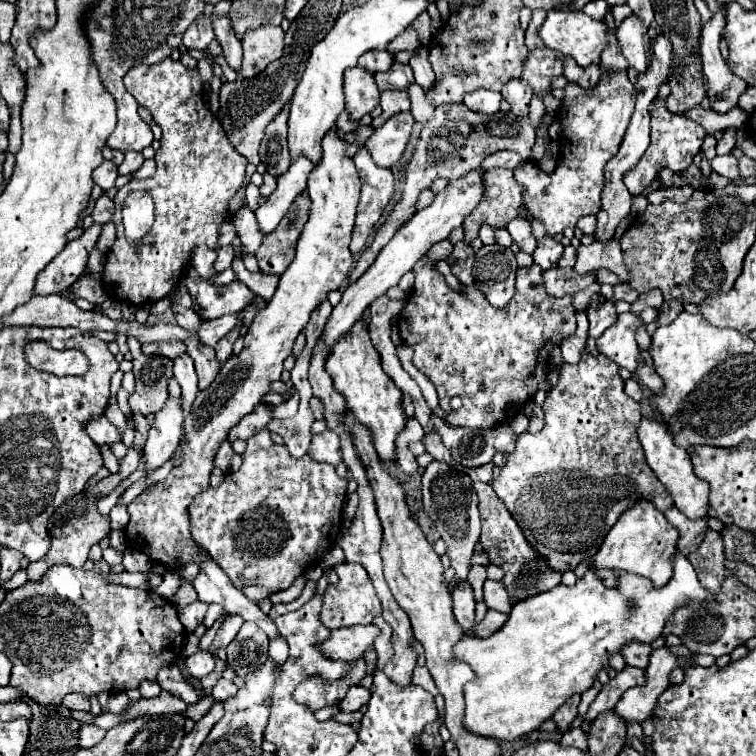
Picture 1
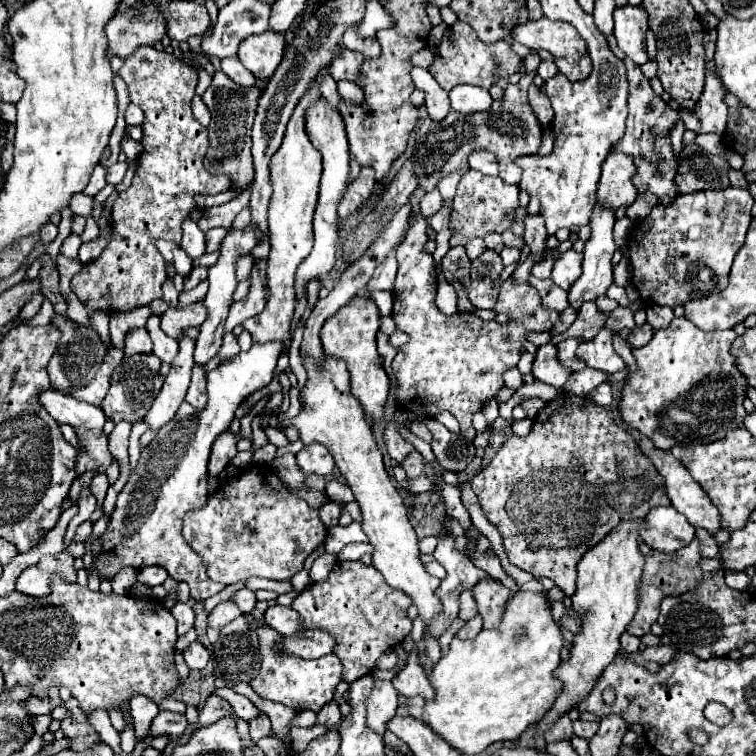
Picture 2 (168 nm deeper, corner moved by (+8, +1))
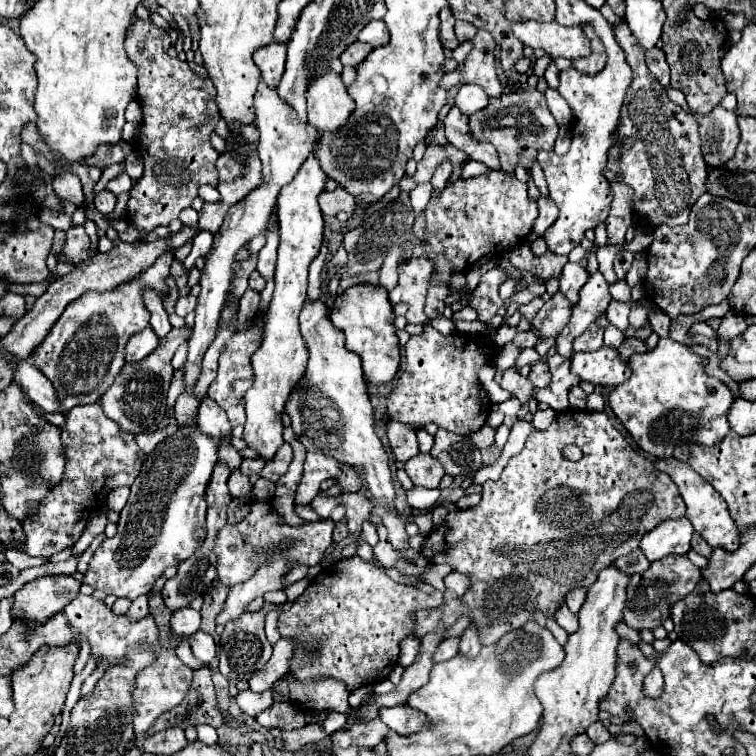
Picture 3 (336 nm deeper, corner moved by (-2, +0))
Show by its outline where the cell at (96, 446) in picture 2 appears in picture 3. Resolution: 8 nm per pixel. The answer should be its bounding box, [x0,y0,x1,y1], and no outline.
[1,404,143,558]

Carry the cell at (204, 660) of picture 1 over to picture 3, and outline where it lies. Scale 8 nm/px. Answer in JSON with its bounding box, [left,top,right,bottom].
[187,630,217,664]

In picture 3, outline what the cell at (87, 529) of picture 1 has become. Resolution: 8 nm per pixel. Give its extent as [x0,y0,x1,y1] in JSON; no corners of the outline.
[11,576,81,624]

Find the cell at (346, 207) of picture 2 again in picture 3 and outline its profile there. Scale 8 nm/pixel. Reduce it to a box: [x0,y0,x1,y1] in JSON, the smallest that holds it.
[319,188,355,216]

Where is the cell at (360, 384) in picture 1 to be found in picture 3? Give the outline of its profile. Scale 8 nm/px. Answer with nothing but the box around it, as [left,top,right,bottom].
[331,284,399,384]

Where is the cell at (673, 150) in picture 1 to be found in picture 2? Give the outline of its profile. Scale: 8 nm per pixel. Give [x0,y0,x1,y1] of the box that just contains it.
[597,153,637,209]

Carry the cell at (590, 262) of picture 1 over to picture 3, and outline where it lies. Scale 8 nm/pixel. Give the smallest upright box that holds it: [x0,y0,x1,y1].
[559,262,589,306]

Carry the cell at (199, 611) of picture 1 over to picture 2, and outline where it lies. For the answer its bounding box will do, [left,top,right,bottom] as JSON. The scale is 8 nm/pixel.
[171,603,195,635]

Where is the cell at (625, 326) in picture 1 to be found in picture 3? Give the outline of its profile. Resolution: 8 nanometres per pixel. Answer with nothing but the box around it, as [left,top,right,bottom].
[571,346,629,386]

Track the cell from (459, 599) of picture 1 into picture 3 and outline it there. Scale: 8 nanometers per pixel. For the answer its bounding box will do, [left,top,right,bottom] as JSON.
[433,638,459,662]

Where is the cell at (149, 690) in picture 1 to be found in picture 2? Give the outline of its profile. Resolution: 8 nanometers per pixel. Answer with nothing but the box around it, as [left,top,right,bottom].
[131,695,159,737]

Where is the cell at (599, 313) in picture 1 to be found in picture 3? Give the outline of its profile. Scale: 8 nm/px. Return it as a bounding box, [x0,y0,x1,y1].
[533,354,579,410]

